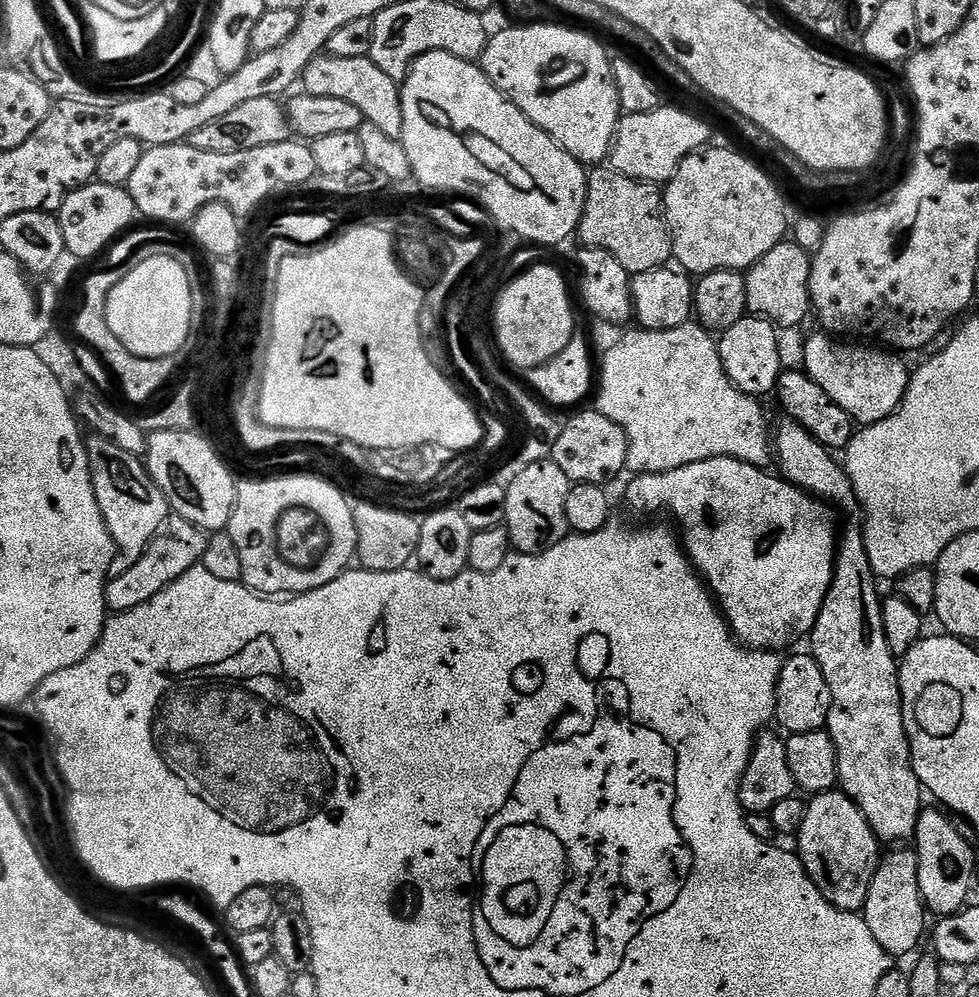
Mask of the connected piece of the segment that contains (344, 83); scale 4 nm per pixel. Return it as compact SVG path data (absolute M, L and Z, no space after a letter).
M321 54L306 66L302 88L309 96L318 98L343 98L344 101L358 106L362 110L365 121L378 130L383 130L389 138L400 140L402 130L402 98L401 85L390 74L378 70L378 66L370 58L334 58Z

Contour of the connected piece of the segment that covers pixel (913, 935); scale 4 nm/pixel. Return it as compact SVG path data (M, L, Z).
M900 846L883 857L876 866L876 873L870 882L870 894L866 894L866 902L862 909L862 915L866 926L870 926L870 934L874 934L874 939L878 941L878 946L882 946L882 950L886 950L888 955L893 958L899 956L908 956L920 944L920 939L925 939L926 928L924 932L924 916L926 917L926 909L924 907L924 899L920 893L918 886L918 862L916 861L915 851L909 850L907 847Z

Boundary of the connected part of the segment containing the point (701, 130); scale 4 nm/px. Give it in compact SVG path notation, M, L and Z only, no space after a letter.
M661 106L646 114L624 114L616 128L616 142L612 145L610 164L626 178L664 186L675 174L676 167L693 152L701 151L709 143L707 140L707 126L698 117L680 108Z

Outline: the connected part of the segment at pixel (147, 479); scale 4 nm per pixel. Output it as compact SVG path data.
M95 434L87 437L86 447L88 450L88 469L92 475L94 494L98 498L98 510L102 510L102 518L110 530L112 545L116 547L116 553L112 555L108 574L109 577L121 576L126 574L126 570L130 570L130 566L134 566L134 562L138 562L138 558L142 558L146 546L150 546L150 542L168 523L170 519L168 500L162 494L159 486L152 481L152 476L141 457L131 456L118 446L111 444L110 441Z

